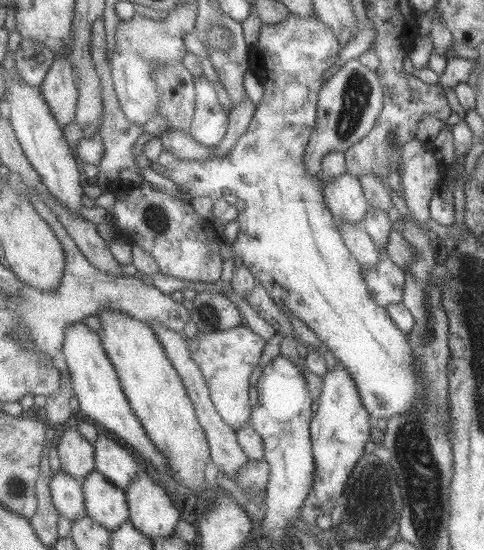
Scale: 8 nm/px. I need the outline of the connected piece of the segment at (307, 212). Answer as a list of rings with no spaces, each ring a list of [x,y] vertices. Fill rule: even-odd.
[[[289,16],[286,21],[277,23],[275,25],[265,24],[261,29],[259,41],[256,44],[250,45],[250,69],[257,77],[258,81],[263,84],[263,87],[271,87],[267,89],[263,98],[258,103],[257,109],[254,111],[254,120],[250,123],[248,130],[241,136],[238,144],[231,150],[230,155],[227,157],[208,157],[206,160],[183,160],[178,159],[173,153],[163,150],[161,155],[157,158],[157,161],[163,164],[171,174],[171,179],[175,184],[179,184],[187,189],[189,193],[197,197],[210,197],[217,200],[223,197],[223,193],[230,191],[237,198],[242,199],[246,203],[246,208],[239,213],[237,222],[240,225],[239,234],[236,237],[236,241],[233,243],[233,250],[237,253],[237,256],[242,259],[243,265],[251,269],[253,276],[257,277],[259,283],[263,284],[263,288],[269,292],[271,298],[275,300],[275,304],[279,306],[284,312],[290,311],[295,317],[305,323],[312,331],[317,335],[318,339],[326,345],[326,347],[332,352],[339,364],[345,366],[345,370],[351,374],[351,378],[355,380],[356,386],[359,390],[360,398],[363,405],[367,408],[367,411],[372,415],[374,420],[385,419],[389,420],[394,415],[401,415],[402,413],[409,413],[418,399],[426,401],[428,397],[428,389],[426,388],[426,381],[417,377],[415,373],[415,355],[413,355],[414,349],[410,344],[410,337],[408,333],[405,333],[395,323],[395,320],[391,317],[389,310],[385,307],[381,307],[375,297],[371,295],[369,287],[367,287],[367,281],[363,275],[362,264],[353,256],[350,249],[347,247],[345,241],[343,241],[342,232],[339,231],[336,220],[334,219],[333,212],[326,202],[325,189],[327,183],[325,180],[319,180],[313,174],[310,174],[308,170],[305,157],[309,142],[314,134],[314,127],[318,121],[318,105],[320,102],[320,91],[324,86],[325,71],[338,63],[341,57],[341,44],[339,44],[338,36],[329,28],[323,24],[323,21],[318,17],[308,17],[307,19],[299,16]]]

